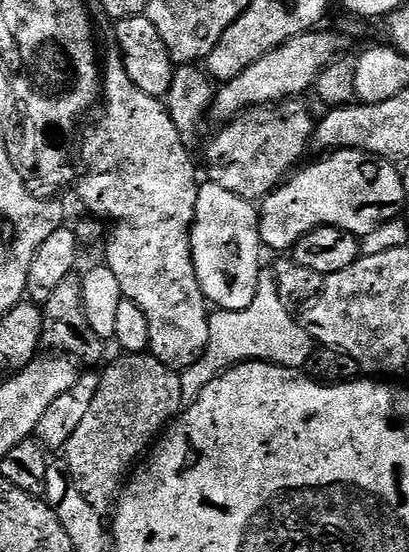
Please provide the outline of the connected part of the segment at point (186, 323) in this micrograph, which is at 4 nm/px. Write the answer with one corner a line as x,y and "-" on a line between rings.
111,50
111,53
108,56
105,56
105,59
101,64
101,109
103,108
103,113
99,116
99,121
96,124
91,124
87,129
83,132
83,145
79,148
79,156
83,159
83,172
84,176
79,180
79,200
84,204
85,207
88,208
88,213
97,214
98,219
100,221
106,222
108,220
111,223
111,237
107,240
107,257
105,257
105,263
108,268
113,270
114,276
117,278
118,284
121,285
121,290
123,291
123,298
125,300
132,300
133,302
137,302
137,306
141,306
141,310
145,310
145,318
149,318
149,342
151,343
149,352
150,355
156,356
158,360
161,362
165,362
169,367
182,370
187,368
193,362
197,362
201,358
201,354
207,348
207,343
209,342
209,305
207,299
203,296
203,291
201,290
201,286
197,282
197,274
195,273
195,267
193,266
193,254
191,253
191,223
195,220
195,207
197,206
197,194
199,193
201,187
201,180
198,180
195,177
195,160
191,157
192,149
188,147
188,145
183,143
183,139
181,138
181,134
177,134
177,126
173,126
173,118
169,113
167,113
167,105
164,103
162,99
158,96
150,96
149,94
145,94
145,90
137,90
137,86
133,86
133,78
129,78
129,74
125,70
125,66
123,65
123,59
119,56
118,51

